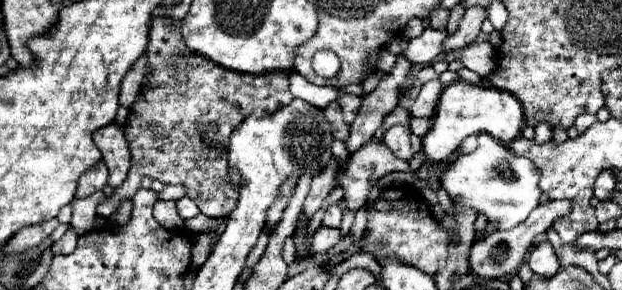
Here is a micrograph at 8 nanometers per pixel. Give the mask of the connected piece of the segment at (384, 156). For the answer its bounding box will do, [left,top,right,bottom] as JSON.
[339,139,409,211]

